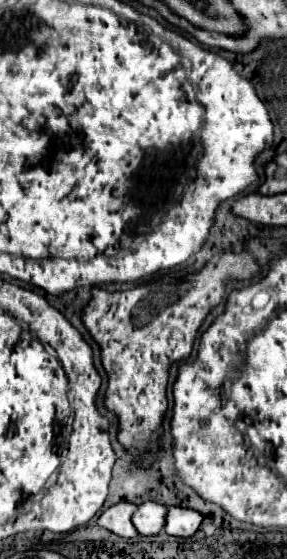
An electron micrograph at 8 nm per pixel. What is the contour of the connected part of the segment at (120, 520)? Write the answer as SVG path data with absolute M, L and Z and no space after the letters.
M119 502L119 504L107 508L107 510L101 514L99 520L97 520L97 524L99 524L101 528L117 534L117 536L135 538L135 536L137 536L137 530L135 530L135 526L131 524L131 514L135 512L135 508L137 508L135 504Z

